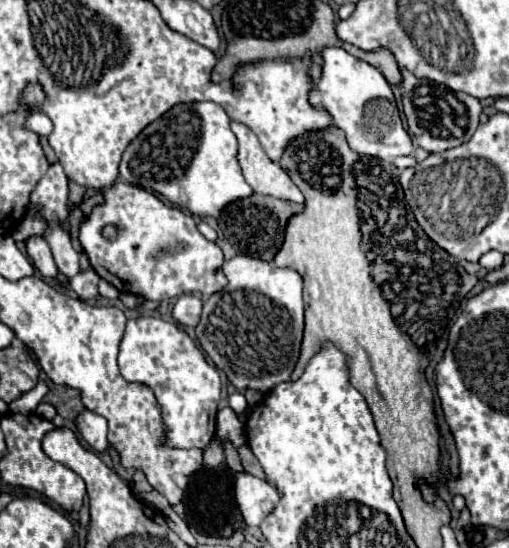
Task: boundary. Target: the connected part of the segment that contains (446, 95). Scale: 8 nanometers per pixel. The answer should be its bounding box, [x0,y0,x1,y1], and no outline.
[401,69,483,153]

